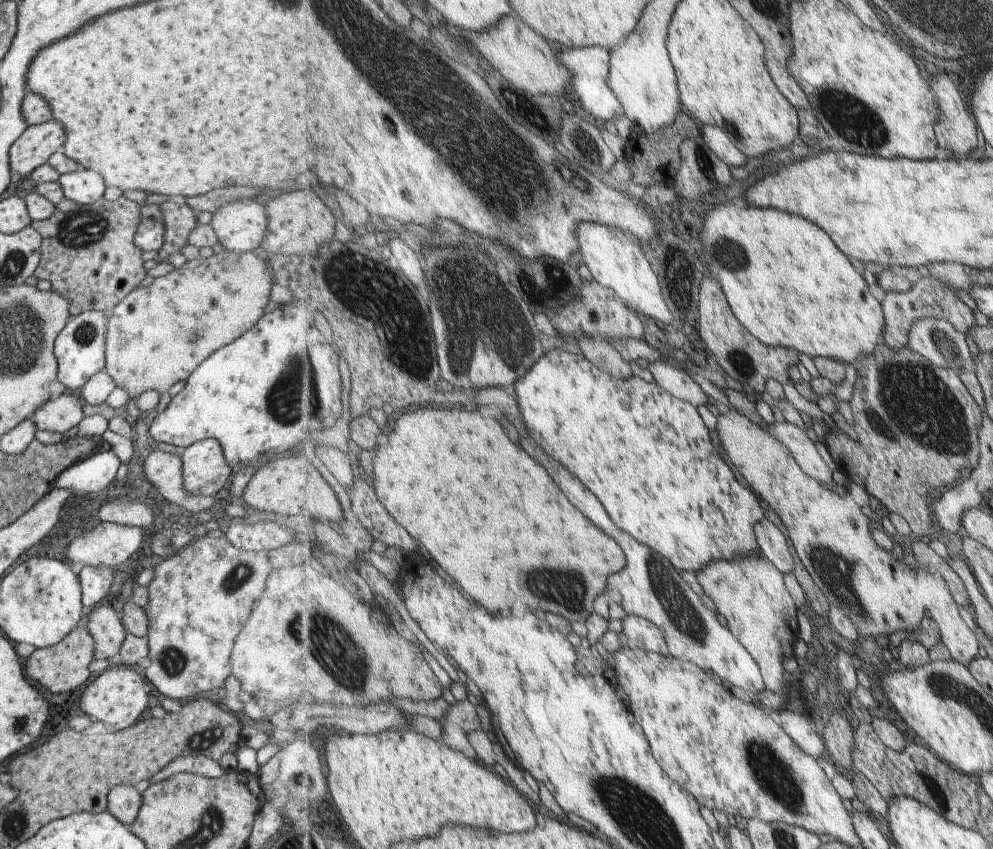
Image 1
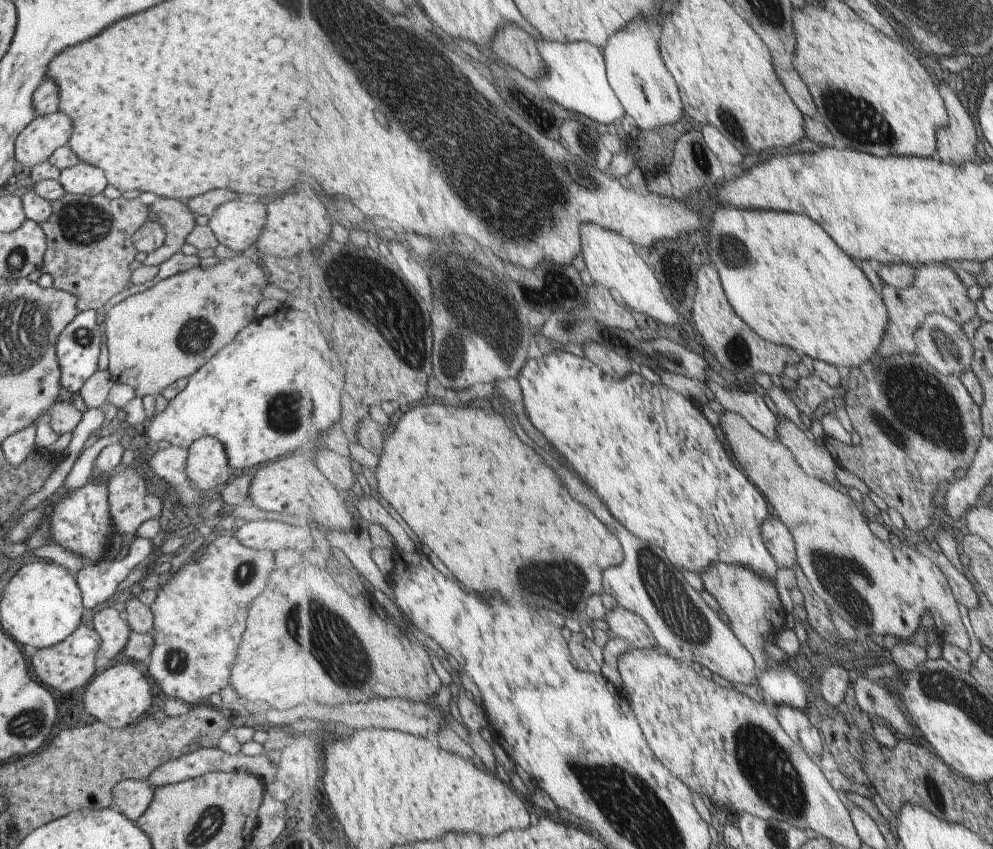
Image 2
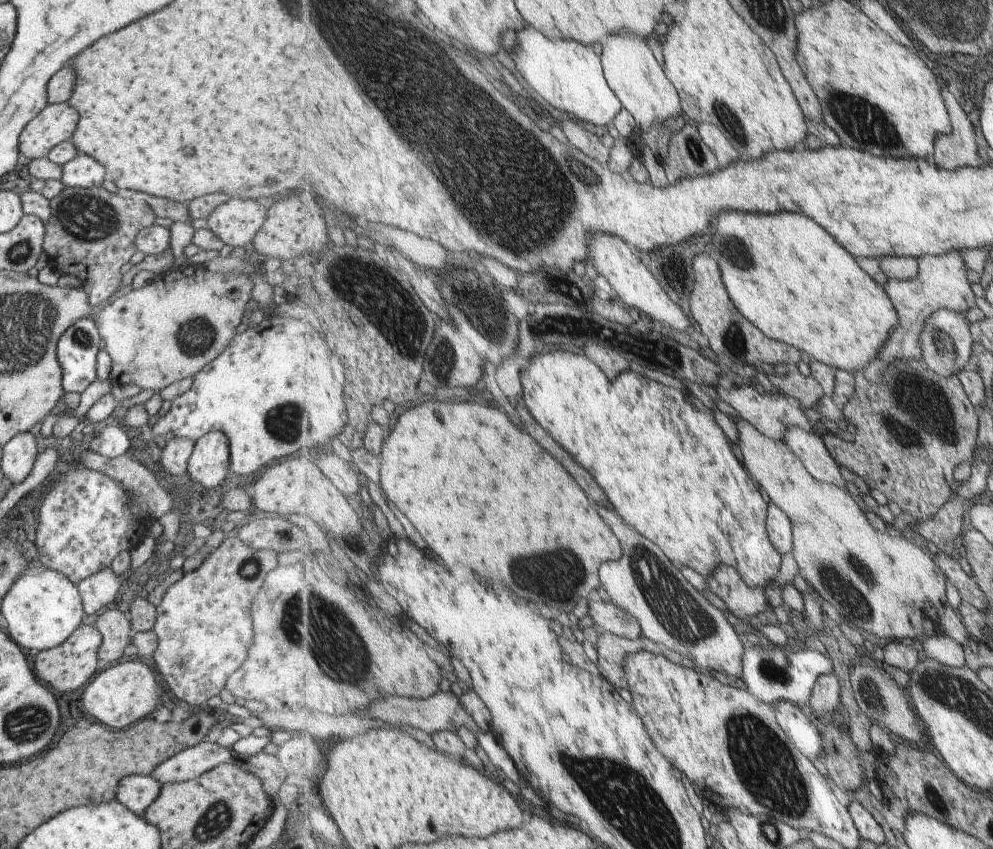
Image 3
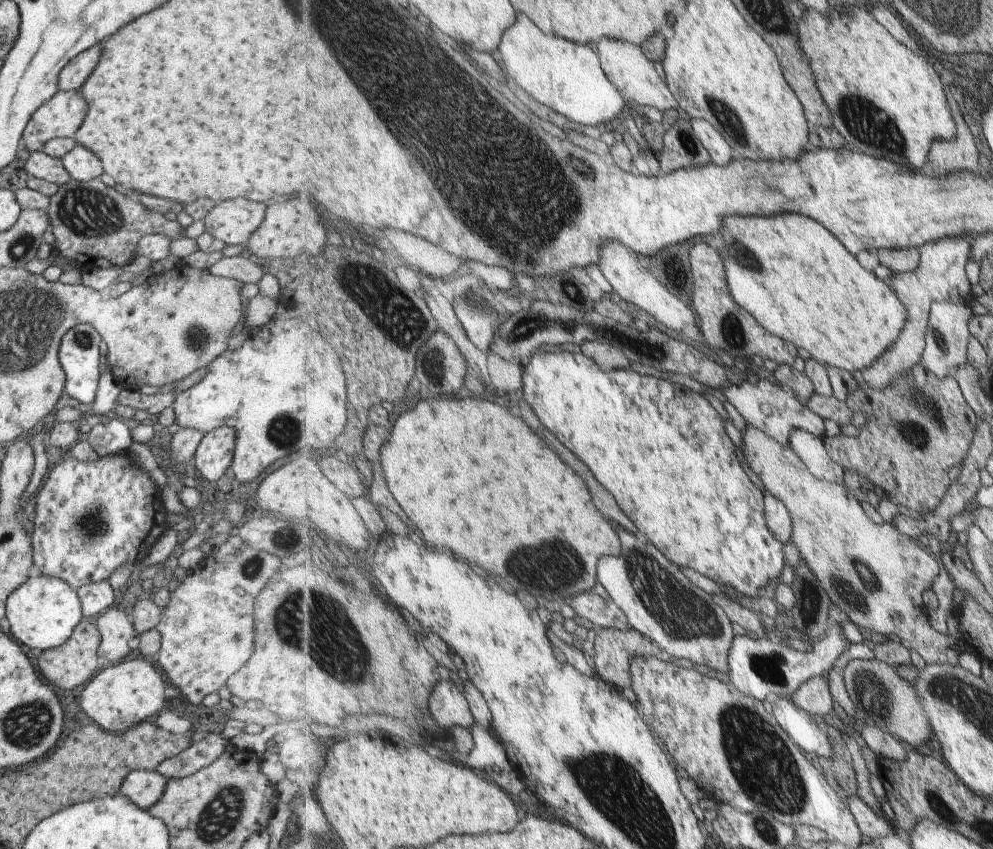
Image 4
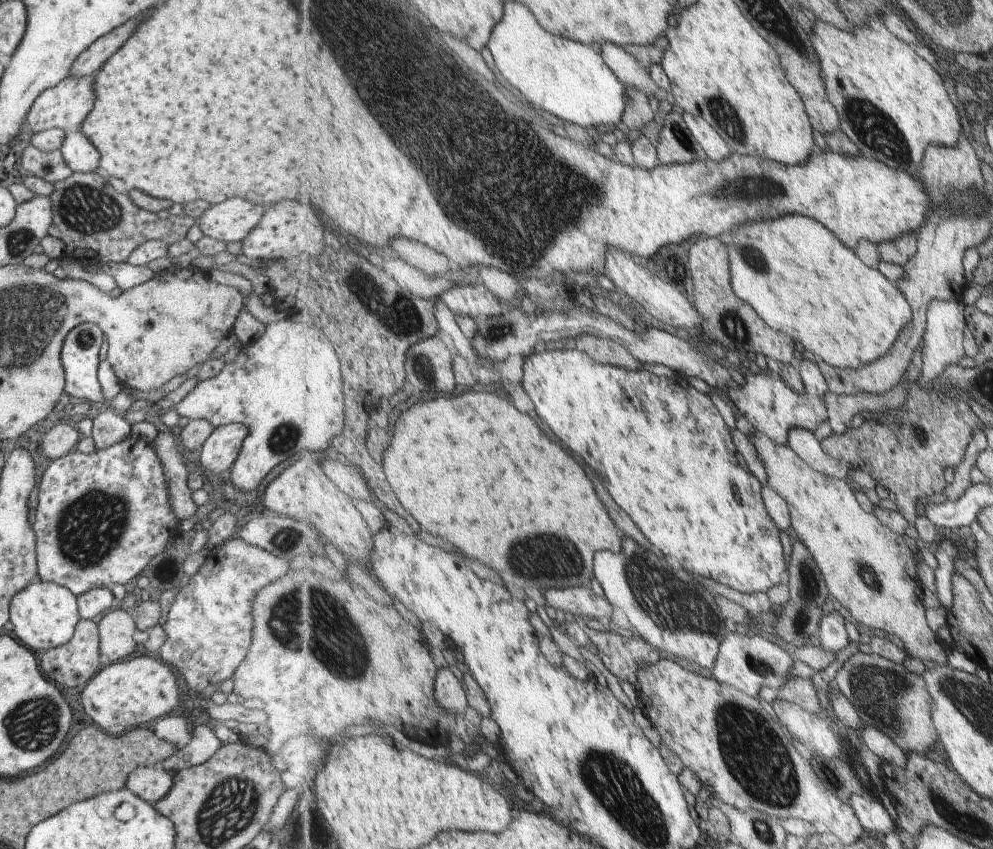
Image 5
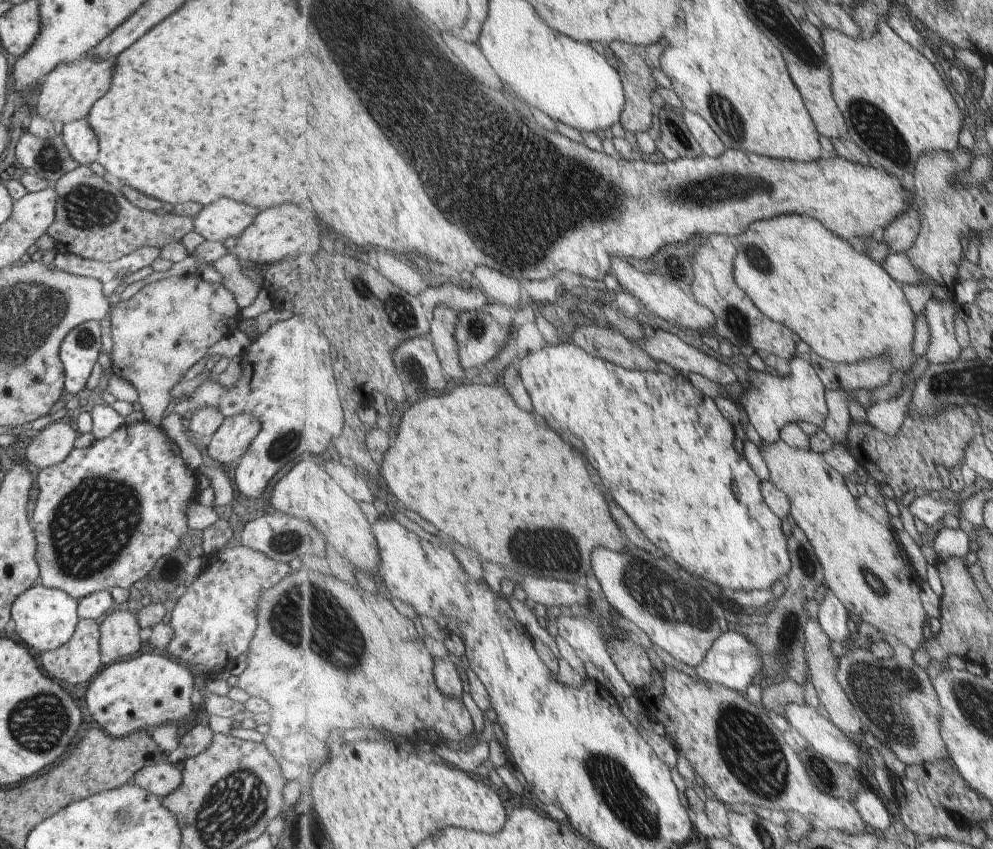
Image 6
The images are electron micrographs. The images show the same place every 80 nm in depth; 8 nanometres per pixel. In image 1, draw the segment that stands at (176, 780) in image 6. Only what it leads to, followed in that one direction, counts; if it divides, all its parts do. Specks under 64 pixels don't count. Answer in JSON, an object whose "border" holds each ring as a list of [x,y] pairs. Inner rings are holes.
{"border":[[[115,786],[107,794],[107,812],[123,826],[129,826],[139,810],[141,798],[133,786]]]}

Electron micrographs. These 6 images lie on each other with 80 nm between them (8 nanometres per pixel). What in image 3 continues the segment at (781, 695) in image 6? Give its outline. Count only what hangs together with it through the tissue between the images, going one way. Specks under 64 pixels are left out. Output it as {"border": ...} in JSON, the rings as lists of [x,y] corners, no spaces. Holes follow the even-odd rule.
{"border":[[[831,671],[817,678],[809,704],[805,707],[810,713],[833,712],[841,704],[841,682],[837,674]]]}

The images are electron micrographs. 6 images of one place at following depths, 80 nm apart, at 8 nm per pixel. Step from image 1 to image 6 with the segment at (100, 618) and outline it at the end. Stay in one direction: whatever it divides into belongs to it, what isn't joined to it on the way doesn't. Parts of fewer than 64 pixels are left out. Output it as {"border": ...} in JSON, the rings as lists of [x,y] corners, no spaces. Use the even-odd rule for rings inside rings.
{"border":[[[115,610],[98,624],[98,647],[103,664],[134,656],[141,641],[137,632],[140,626],[136,617],[127,611]]]}

